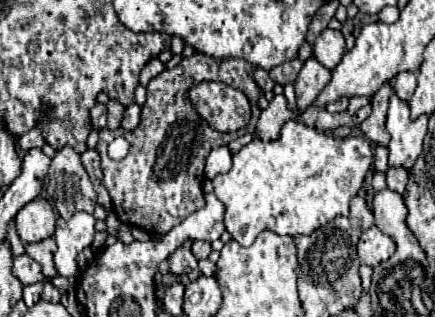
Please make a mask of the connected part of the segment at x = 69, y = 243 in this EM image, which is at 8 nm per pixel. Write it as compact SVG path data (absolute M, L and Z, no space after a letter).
M77 212L69 222L65 222L63 228L57 228L55 232L57 252L53 262L59 276L69 278L79 274L75 258L85 246L91 246L93 234L95 234L93 224L95 224L95 218L91 214Z

